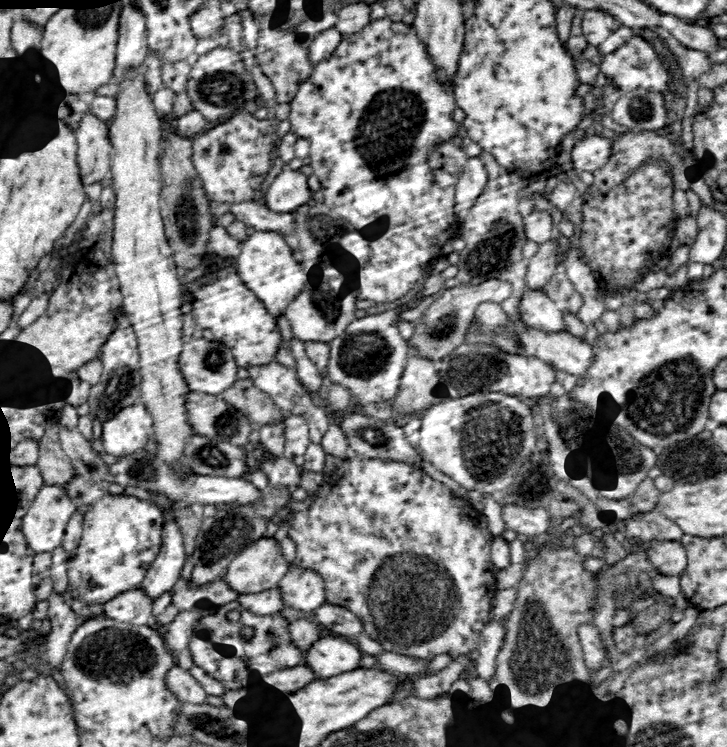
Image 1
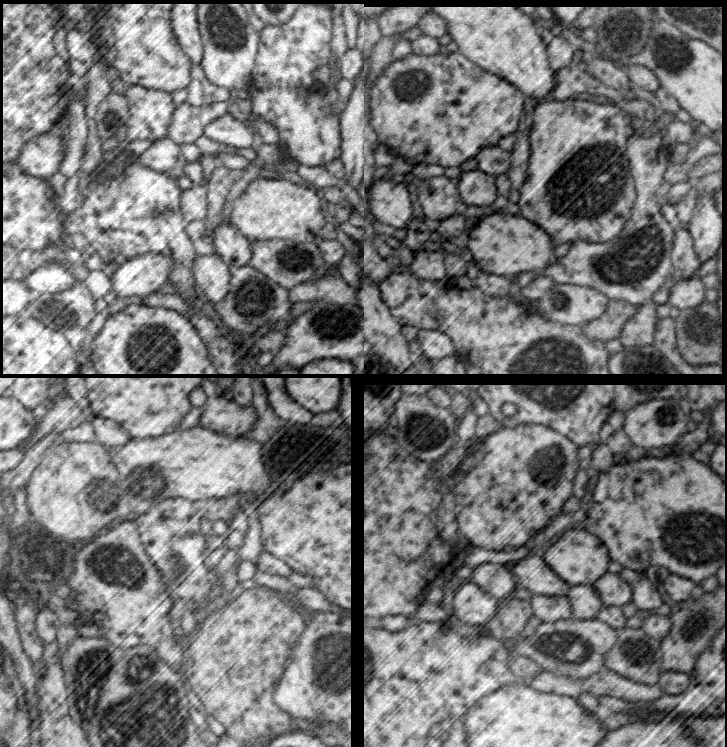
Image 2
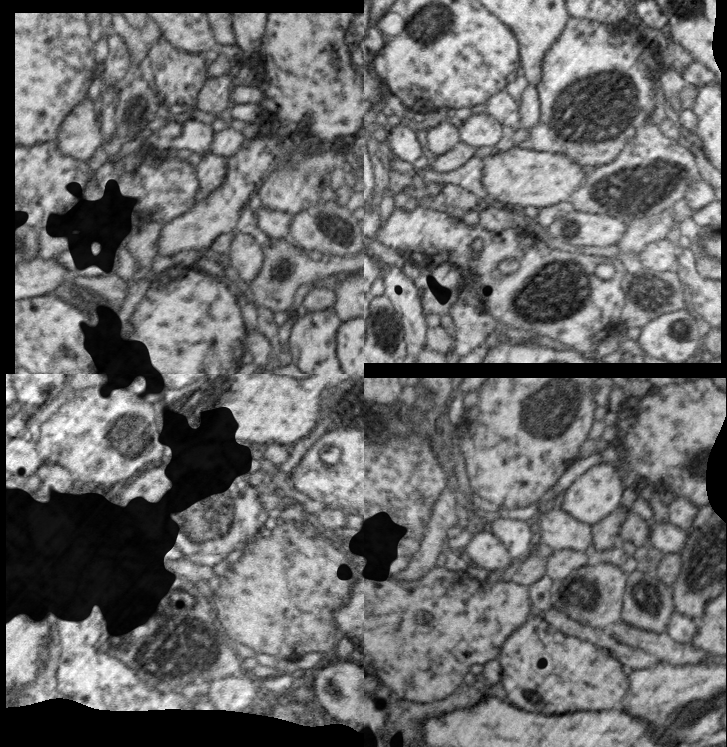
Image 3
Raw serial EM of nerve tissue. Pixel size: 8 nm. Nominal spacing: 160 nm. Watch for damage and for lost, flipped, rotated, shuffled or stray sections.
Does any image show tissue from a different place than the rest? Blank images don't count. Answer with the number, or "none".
none

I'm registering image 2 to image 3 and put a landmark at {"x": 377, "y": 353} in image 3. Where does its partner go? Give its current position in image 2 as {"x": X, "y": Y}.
{"x": 374, "y": 413}

